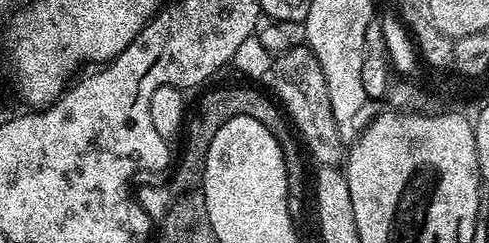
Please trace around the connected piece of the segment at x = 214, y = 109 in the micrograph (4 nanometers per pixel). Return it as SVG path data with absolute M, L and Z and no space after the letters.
M231 85L219 87L201 97L197 110L192 110L187 124L183 130L184 145L209 145L211 139L215 139L215 132L218 131L229 119L237 118L239 115L247 115L248 118L256 119L259 123L271 132L283 151L284 167L287 168L287 193L291 203L297 203L305 193L305 167L301 159L300 144L293 134L292 128L286 119L280 106L270 97L261 91L245 85Z

